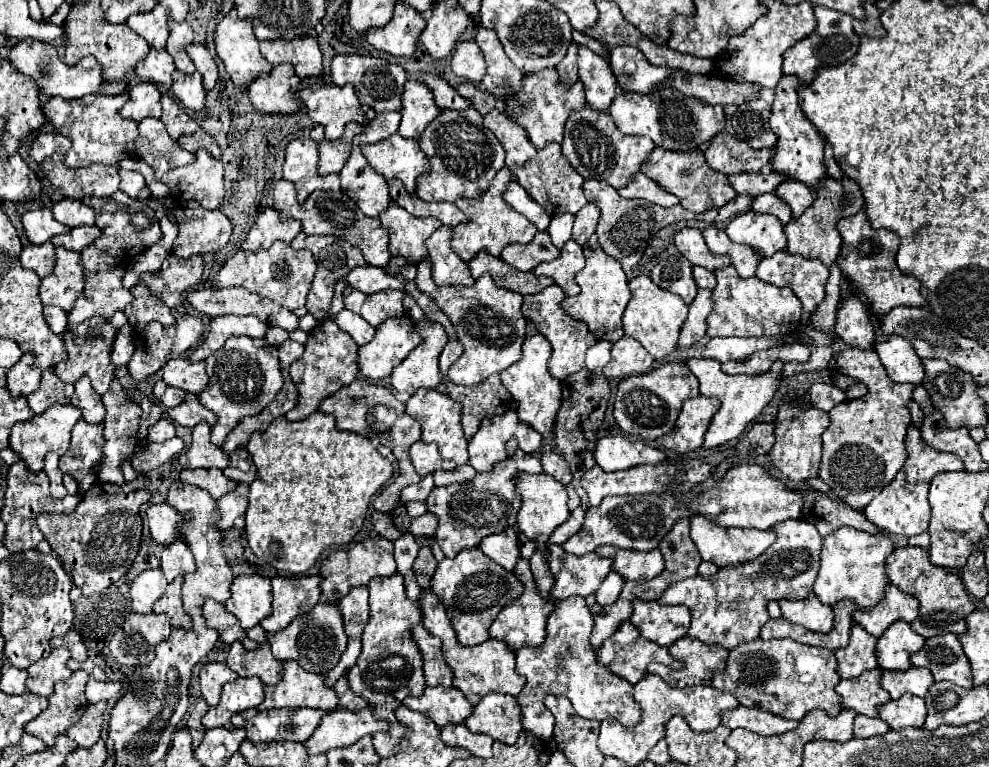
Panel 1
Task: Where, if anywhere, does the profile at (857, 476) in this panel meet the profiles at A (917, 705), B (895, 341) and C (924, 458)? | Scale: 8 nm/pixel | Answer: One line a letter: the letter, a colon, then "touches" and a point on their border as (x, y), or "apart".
A: apart
B: touches (886, 372)
C: touches (899, 469)

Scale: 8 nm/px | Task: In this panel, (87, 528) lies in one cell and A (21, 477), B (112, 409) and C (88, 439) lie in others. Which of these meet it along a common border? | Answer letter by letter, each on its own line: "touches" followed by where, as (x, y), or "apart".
A: touches (55, 511)
B: touches (111, 482)
C: touches (89, 487)

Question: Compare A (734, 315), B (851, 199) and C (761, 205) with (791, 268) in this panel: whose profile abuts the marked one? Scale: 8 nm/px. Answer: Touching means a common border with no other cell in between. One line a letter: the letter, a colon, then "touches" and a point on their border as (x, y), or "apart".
A: touches (792, 291)
B: touches (807, 258)
C: apart

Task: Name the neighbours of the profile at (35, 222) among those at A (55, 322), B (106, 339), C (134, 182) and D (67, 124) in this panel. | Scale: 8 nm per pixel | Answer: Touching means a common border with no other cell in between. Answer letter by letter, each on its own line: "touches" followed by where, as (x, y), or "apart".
A: apart
B: apart
C: apart
D: apart

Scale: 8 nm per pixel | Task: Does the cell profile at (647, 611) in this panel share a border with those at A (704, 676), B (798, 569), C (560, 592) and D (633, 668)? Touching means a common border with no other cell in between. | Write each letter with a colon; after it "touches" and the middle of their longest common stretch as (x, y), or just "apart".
A: touches (677, 640)
B: touches (679, 605)
C: apart
D: touches (645, 637)

